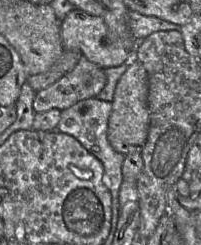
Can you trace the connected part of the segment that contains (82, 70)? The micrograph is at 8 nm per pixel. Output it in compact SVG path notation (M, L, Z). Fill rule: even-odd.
M80 55L70 72L36 92L33 110L35 113L51 109L63 111L79 101L96 97L103 90L106 81L105 70Z

